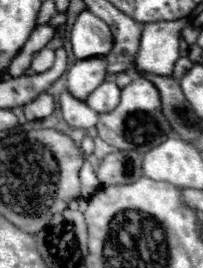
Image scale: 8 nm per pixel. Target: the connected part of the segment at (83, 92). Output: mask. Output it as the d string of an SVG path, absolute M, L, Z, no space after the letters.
M92 56L84 60L76 60L76 64L68 70L68 90L72 96L86 100L92 90L96 90L106 78L106 56Z

